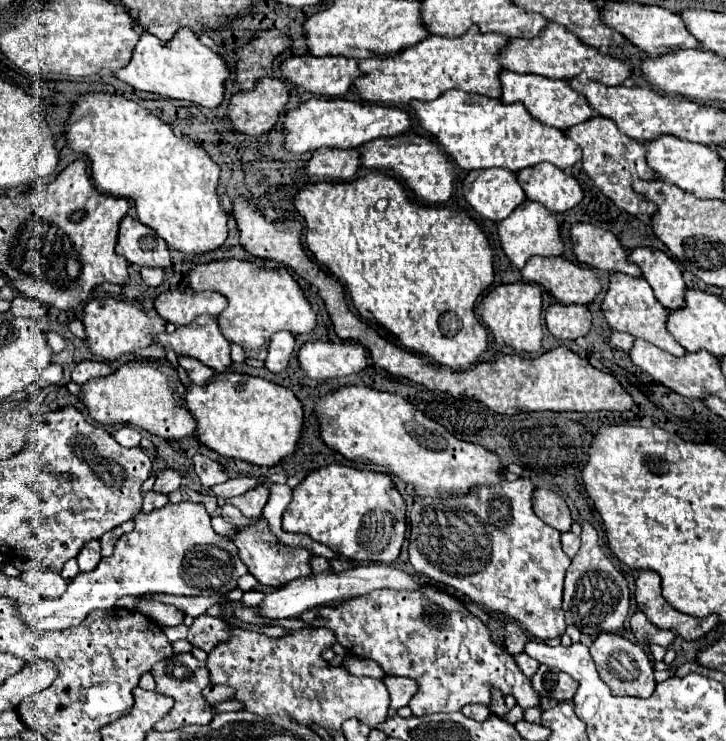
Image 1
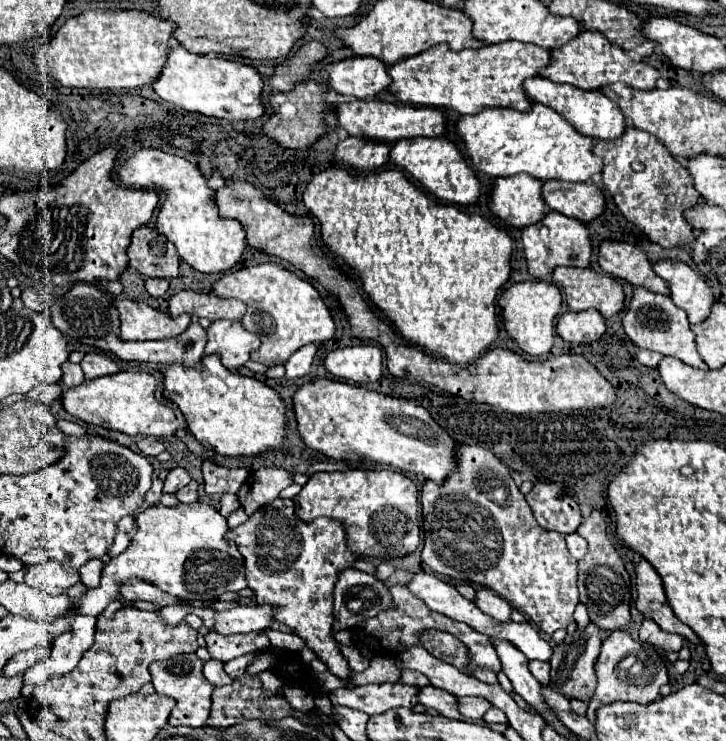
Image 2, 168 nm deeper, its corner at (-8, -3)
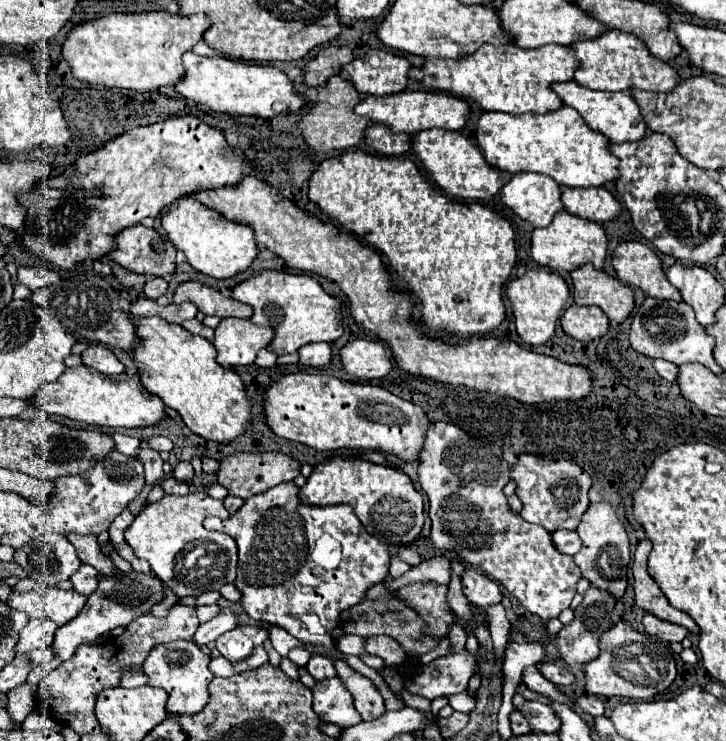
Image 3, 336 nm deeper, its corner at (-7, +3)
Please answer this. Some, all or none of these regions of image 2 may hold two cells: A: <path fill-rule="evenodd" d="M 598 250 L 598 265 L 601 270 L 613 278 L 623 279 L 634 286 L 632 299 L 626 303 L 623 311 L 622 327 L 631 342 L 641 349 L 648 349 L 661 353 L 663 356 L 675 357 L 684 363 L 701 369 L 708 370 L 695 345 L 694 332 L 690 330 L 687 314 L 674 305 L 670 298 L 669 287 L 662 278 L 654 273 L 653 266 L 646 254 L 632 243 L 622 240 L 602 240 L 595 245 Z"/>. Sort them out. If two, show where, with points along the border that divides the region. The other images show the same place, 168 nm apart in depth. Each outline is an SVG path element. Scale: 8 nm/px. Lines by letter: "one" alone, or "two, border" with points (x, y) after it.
A: two, border (634, 286), (644, 286), (649, 290), (668, 296)

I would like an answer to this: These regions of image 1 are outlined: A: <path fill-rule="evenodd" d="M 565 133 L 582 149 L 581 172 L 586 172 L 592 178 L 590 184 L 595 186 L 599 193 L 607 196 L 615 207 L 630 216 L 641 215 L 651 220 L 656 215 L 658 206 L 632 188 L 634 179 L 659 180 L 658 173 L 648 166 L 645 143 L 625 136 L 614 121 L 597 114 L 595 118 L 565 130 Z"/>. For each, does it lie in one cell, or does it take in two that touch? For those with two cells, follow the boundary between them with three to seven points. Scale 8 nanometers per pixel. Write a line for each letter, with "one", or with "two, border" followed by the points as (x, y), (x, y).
A: one

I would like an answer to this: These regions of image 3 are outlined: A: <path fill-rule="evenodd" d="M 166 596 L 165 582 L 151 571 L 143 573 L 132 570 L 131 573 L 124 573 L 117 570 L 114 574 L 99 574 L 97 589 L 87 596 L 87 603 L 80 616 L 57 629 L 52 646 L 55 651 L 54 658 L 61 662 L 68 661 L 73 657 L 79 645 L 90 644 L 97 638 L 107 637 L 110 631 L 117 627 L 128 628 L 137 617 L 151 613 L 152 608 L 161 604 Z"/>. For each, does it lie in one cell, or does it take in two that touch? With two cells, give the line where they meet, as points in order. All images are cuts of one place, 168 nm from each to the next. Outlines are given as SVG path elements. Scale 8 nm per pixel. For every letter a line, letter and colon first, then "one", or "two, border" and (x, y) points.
A: one

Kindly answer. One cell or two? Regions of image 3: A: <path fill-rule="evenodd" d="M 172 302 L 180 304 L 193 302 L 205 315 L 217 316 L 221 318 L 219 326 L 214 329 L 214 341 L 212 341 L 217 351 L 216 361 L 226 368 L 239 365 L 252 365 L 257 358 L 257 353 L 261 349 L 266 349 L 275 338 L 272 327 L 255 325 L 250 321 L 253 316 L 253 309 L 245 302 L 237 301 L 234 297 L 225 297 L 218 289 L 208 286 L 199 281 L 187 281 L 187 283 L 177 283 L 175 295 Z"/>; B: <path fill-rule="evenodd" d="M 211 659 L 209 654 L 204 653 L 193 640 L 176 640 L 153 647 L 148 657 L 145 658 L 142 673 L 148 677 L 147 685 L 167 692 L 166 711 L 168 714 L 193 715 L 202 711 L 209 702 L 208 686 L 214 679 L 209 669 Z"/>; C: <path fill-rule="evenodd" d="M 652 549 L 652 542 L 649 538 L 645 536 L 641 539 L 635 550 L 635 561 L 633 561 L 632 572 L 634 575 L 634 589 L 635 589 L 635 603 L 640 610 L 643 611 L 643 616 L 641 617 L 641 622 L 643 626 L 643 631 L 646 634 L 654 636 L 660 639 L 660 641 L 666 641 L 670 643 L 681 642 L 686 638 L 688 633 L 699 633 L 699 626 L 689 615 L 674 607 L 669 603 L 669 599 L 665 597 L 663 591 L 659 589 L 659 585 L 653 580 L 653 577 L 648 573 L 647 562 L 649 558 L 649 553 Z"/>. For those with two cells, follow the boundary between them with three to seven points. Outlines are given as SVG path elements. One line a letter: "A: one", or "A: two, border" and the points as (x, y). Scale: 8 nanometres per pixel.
A: two, border (249, 319), (226, 316), (221, 320)
B: one
C: two, border (643, 612), (648, 611), (664, 620), (681, 624), (688, 632)

